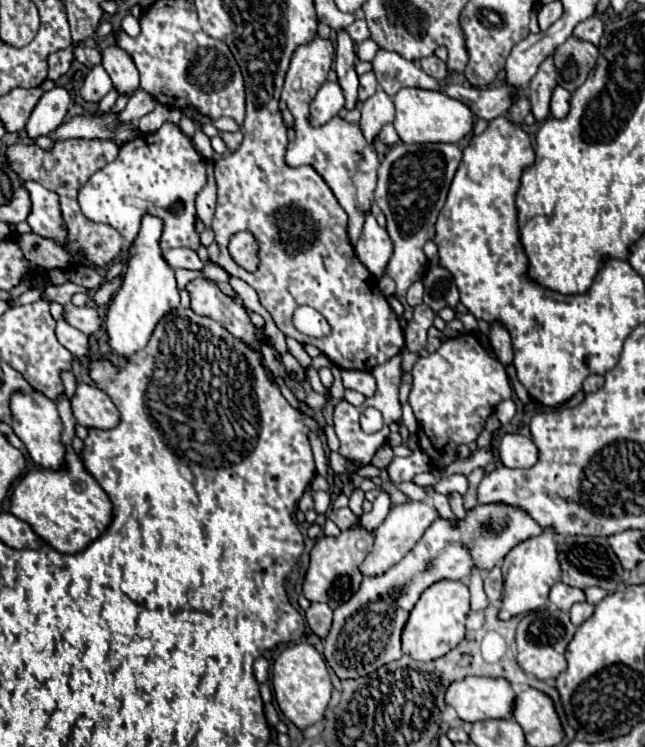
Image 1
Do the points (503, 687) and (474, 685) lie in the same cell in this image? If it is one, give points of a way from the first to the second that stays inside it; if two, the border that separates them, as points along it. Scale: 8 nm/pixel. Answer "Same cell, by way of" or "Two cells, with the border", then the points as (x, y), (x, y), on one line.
Same cell, by way of (489, 685)

